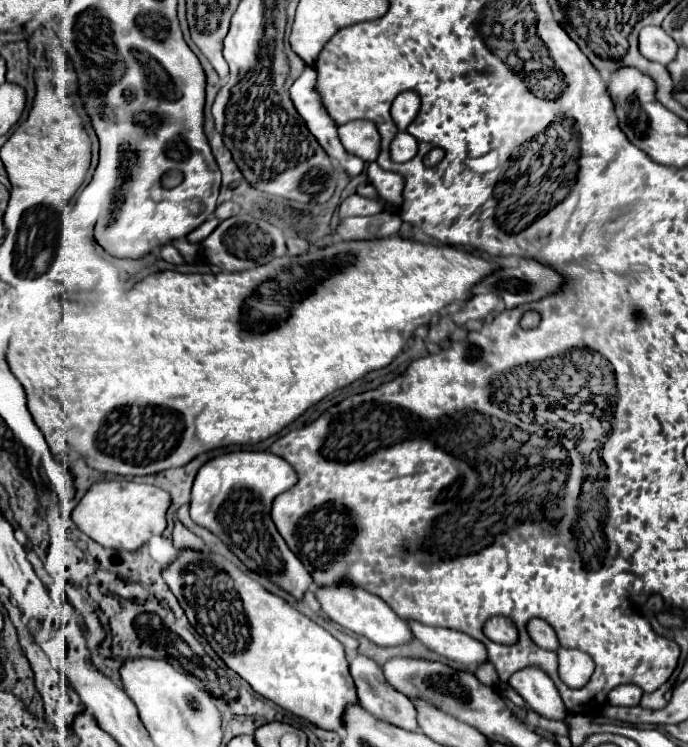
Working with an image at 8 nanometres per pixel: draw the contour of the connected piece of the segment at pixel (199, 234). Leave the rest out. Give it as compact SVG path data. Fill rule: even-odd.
M212 217L210 221L206 221L206 223L202 223L198 229L194 229L194 231L188 235L188 239L190 239L190 241L204 241L218 225L220 225L220 219Z

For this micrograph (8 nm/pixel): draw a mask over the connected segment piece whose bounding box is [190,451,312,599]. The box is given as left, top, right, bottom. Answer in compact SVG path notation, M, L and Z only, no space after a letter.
M236 451L208 461L196 475L190 501L190 517L196 525L214 533L250 571L260 573L294 599L302 599L312 587L312 577L300 559L288 549L276 527L270 527L270 505L276 495L292 489L296 471L278 455L266 451Z

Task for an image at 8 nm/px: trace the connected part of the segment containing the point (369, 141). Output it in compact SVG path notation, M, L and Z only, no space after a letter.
M348 121L338 127L344 149L365 163L376 161L380 153L380 135L372 121Z

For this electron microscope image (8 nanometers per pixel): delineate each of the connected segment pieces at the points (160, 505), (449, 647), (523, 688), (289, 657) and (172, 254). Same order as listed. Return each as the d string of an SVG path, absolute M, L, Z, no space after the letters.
M102 481L90 487L90 491L76 505L72 519L82 533L98 541L102 547L136 551L150 537L162 535L166 529L166 511L172 499L170 493L154 485L144 485L136 481Z
M410 621L410 629L414 637L422 641L430 651L454 663L460 663L468 671L476 671L480 665L488 661L484 645L466 633L442 627L426 627L414 621Z
M526 667L510 677L510 687L542 717L564 719L566 709L552 679L538 667Z
M182 551L178 559L166 569L164 581L170 591L180 601L188 619L196 621L200 635L210 643L216 655L238 673L250 687L262 695L264 699L274 701L278 707L310 721L312 725L338 731L342 729L342 715L348 705L358 705L354 681L348 673L348 661L344 657L344 647L338 639L334 639L326 629L298 613L284 599L268 593L260 583L244 575L238 567L226 561L222 555L204 551Z
M164 245L160 255L162 255L162 259L164 259L164 261L168 261L168 263L176 263L176 265L178 265L178 263L182 263L182 261L184 261L184 259L182 259L182 255L178 253L178 249L176 249L174 245Z

